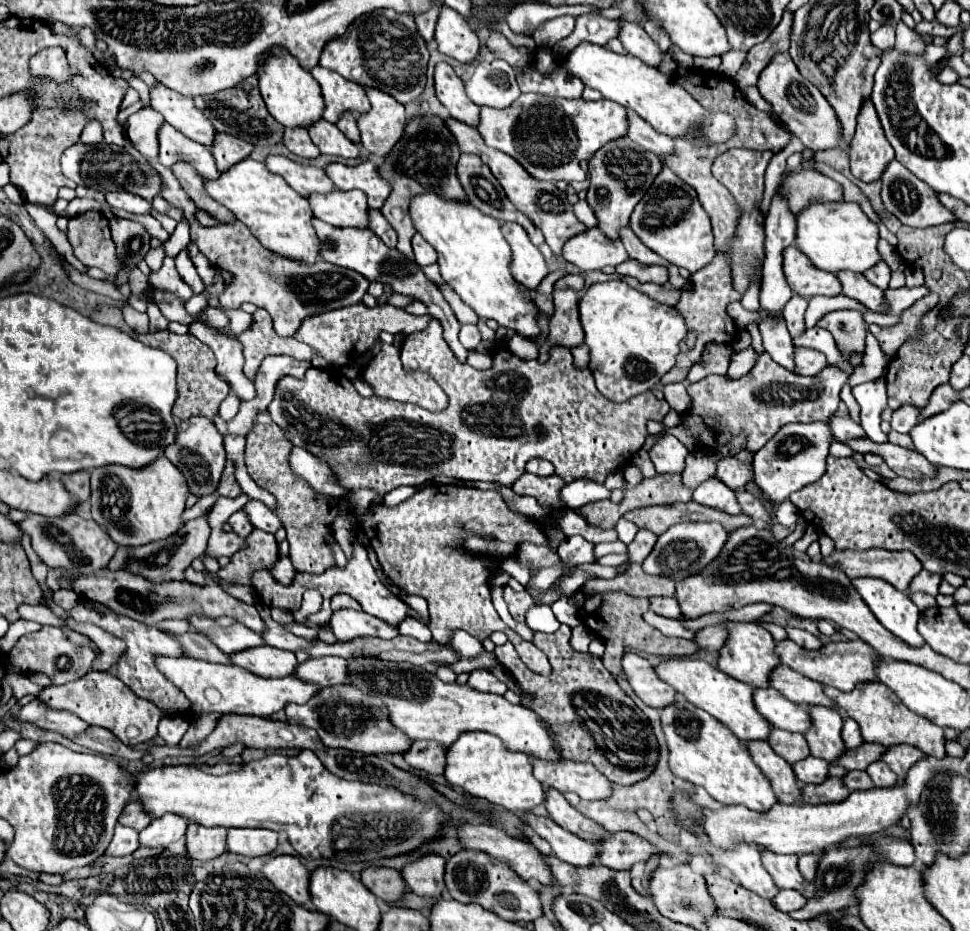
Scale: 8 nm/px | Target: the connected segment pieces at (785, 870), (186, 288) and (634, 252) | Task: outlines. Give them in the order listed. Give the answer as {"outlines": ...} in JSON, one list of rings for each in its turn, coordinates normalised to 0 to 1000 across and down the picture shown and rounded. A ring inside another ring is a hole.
{"outlines":[[[[784,912],[786,929],[796,940],[798,948],[806,955],[823,955],[833,966],[839,961],[839,951],[831,948],[823,936],[823,921],[821,918],[802,918],[792,912]]],[[[169,276],[169,285],[165,291],[157,293],[153,298],[155,306],[163,313],[169,313],[169,315],[175,315],[179,319],[186,319],[190,323],[194,323],[200,315],[198,315],[198,308],[184,295],[181,291],[181,285],[179,285],[179,278],[177,276]]],[[[641,246],[641,261],[643,261],[647,274],[654,276],[654,278],[658,278],[660,282],[668,282],[668,285],[674,282],[674,285],[685,285],[685,287],[691,285],[691,282],[689,282],[687,278],[682,278],[678,272],[670,270],[666,263],[662,263],[662,259],[652,250],[652,246]]]]}

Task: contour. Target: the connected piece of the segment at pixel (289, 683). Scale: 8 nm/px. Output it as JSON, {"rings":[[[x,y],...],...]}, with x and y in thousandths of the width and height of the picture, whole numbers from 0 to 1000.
{"rings":[[[194,704],[186,706],[159,706],[161,716],[169,723],[169,727],[179,734],[196,753],[196,764],[200,770],[208,766],[247,766],[247,768],[266,768],[278,770],[280,766],[293,762],[295,755],[315,755],[330,738],[309,731],[301,725],[291,729],[272,729],[264,727],[262,723],[243,716],[243,714],[229,714],[216,712],[210,708],[200,708]]]}

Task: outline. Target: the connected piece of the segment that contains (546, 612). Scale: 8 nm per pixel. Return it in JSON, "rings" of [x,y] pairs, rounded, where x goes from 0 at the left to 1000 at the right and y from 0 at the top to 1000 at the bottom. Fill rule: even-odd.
{"rings":[[[551,650],[547,652],[542,657],[541,668],[547,677],[557,678],[559,680],[571,680],[577,672],[567,650]]]}

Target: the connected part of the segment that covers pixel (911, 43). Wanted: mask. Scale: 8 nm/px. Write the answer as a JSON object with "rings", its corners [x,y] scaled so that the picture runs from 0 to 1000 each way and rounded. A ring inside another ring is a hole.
{"rings":[[[928,23],[924,29],[924,50],[928,57],[932,55],[934,59],[946,59],[955,53],[955,46],[951,44],[951,40],[942,31],[938,31],[936,27],[932,27]]]}

